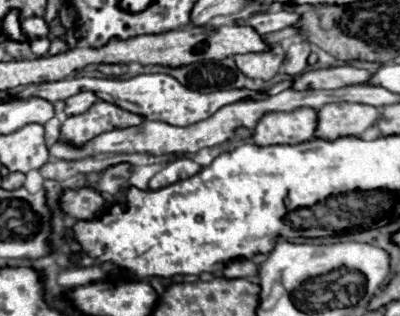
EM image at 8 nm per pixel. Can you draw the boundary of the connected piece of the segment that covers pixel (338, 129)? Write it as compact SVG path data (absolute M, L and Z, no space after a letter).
M328 103L318 111L316 137L324 141L334 141L338 137L360 135L372 127L380 117L380 111L370 105L360 103Z

